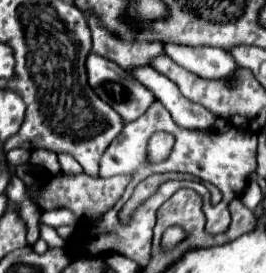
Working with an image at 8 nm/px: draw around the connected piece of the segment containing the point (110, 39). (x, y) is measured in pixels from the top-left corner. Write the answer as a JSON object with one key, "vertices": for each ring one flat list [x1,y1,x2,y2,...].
{"vertices":[[89,20,87,24,93,34,93,52,113,60,121,68,149,66,149,62,163,52,159,42,123,42,115,34,109,34,97,20]]}

